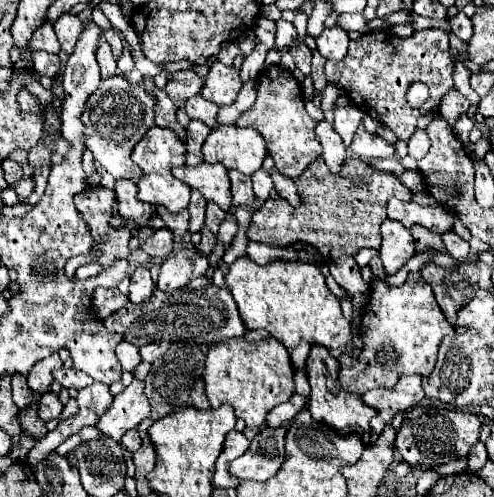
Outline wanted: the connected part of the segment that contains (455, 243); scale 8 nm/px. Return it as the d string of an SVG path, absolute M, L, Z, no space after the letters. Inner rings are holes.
M454 231L442 233L442 241L444 241L444 245L446 245L446 249L448 249L448 253L450 253L452 257L456 257L456 259L468 257L468 251L470 251L468 241L464 241L462 237L458 237Z

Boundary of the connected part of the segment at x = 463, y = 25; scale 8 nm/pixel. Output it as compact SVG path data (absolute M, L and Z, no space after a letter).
M462 11L454 19L450 19L450 27L452 27L452 33L462 41L470 41L470 37L474 33L470 17L466 17Z

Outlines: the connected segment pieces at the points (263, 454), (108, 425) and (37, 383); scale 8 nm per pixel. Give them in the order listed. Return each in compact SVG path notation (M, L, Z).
M286 429L260 431L250 443L248 451L230 463L230 473L240 481L268 481L272 479L284 461L284 437Z
M134 377L132 385L128 385L120 395L114 397L112 407L104 417L98 421L98 429L102 431L102 437L112 437L114 441L120 441L120 437L128 431L138 427L144 419L150 417L150 403L144 393L144 383Z
M50 355L50 357L38 361L38 363L32 367L30 375L28 375L28 387L30 387L32 391L40 393L40 395L48 393L52 381L54 381L52 371L56 371L56 369L60 369L60 367L62 367L62 359L60 359L58 355Z

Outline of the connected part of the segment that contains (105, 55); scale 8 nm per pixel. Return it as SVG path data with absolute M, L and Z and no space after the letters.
M100 35L100 45L96 49L96 61L100 65L100 71L104 71L104 73L106 71L116 71L116 61L114 61L114 57L110 53L110 45L104 39L104 35Z

